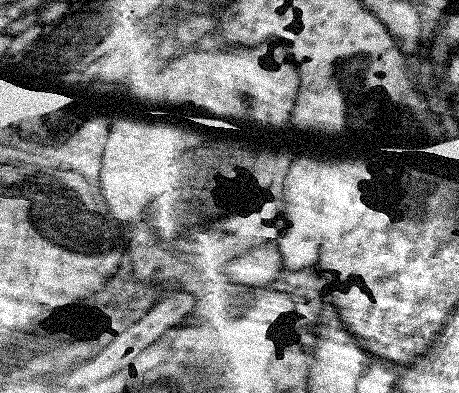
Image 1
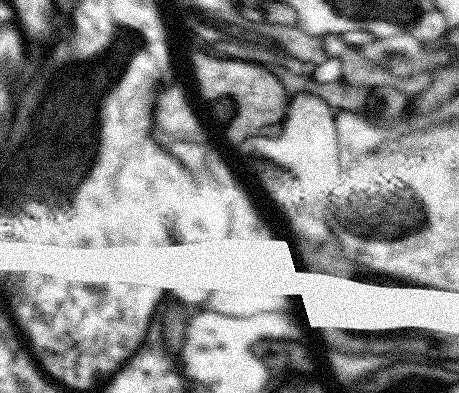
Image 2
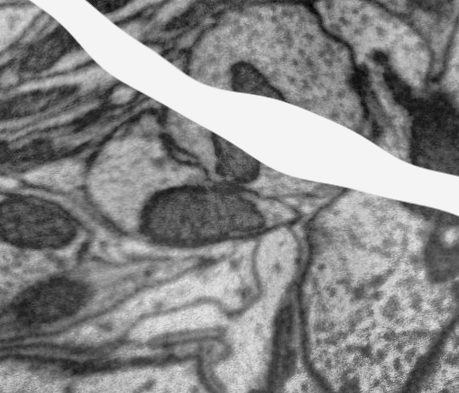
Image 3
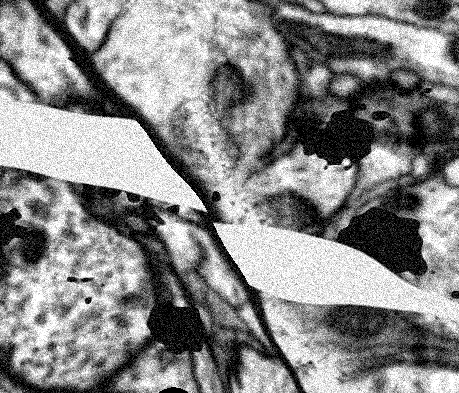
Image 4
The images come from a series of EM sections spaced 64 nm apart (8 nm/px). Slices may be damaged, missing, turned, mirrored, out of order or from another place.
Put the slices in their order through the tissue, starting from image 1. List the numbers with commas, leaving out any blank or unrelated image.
1, 2, 3, 4

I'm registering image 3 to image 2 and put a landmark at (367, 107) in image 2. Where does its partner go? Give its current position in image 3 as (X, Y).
(50, 147)

